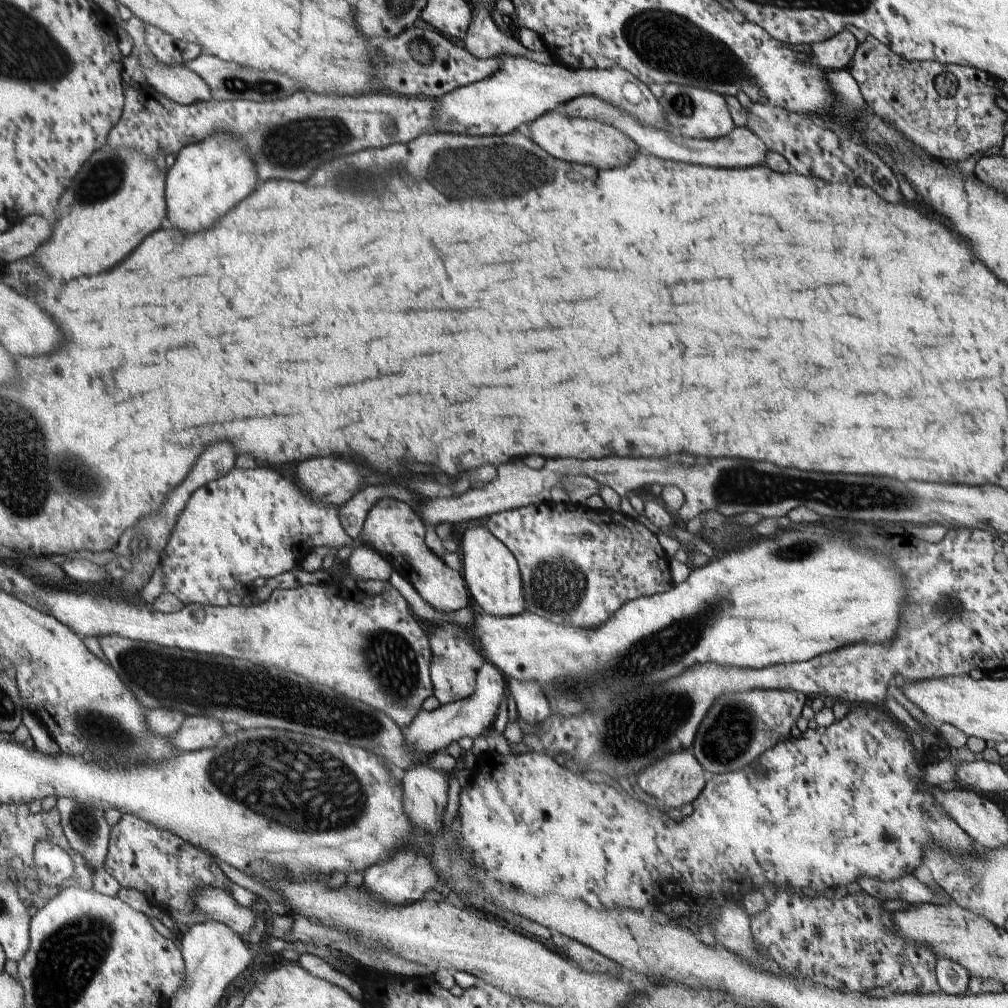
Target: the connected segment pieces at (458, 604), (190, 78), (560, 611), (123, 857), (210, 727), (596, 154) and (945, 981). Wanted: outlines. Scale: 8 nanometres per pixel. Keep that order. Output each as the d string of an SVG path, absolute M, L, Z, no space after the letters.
M394 498L379 500L369 510L360 533L363 544L380 553L392 569L412 582L416 592L438 612L456 612L468 606L468 592L462 573L454 570L433 551L426 541L427 527L409 504Z
M139 54L139 57L148 88L166 99L184 106L212 100L206 82L184 66L164 66L154 56Z
M538 503L491 514L487 525L518 559L526 610L560 625L594 628L628 601L673 587L669 560L658 538L621 511Z
M134 814L121 815L120 820L111 827L104 864L103 869L110 876L113 876L122 888L142 892L151 906L154 905L163 910L180 910L180 912L184 913L196 912L193 898L198 886L207 887L212 884L229 892L228 883L224 878L226 876L211 856L208 856L204 851L192 846L187 840L184 841L169 830L160 829Z
M208 715L189 716L169 739L180 751L199 751L214 748L220 738L224 738L224 730L219 718Z
M560 105L556 110L538 117L530 123L531 138L549 155L569 163L606 170L627 167L635 160L635 155L639 150L642 150L636 140L614 125L596 119L570 118L563 113L562 107Z
M938 958L935 971L940 992L947 995L966 995L969 992L971 976L962 965L950 959Z

